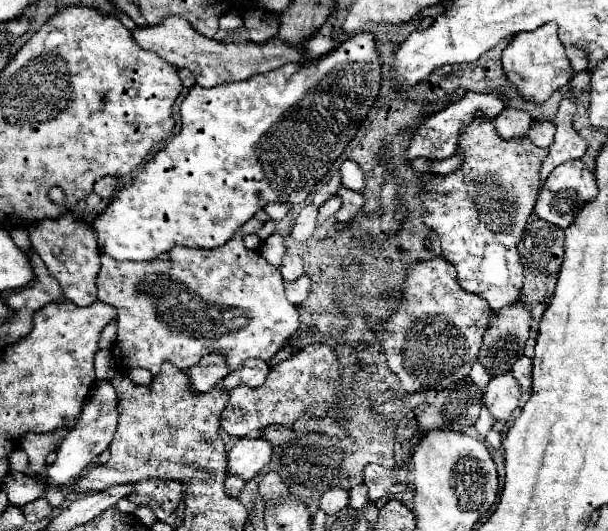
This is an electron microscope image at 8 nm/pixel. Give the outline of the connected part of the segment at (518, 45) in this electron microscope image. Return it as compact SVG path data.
M545 23L535 31L523 31L503 51L503 71L511 87L517 89L519 97L533 105L543 105L555 91L567 85L573 77L573 67L565 55L565 47L557 37L555 23Z

